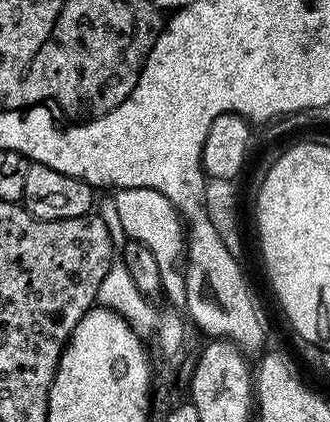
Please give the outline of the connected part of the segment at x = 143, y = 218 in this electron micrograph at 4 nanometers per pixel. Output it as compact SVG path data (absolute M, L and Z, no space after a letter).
M133 188L121 189L114 193L117 204L117 216L120 217L124 235L139 243L145 244L156 257L161 273L162 295L167 304L177 312L186 311L188 304L187 277L175 268L175 262L184 255L186 249L183 222L174 206L169 204L156 189Z

